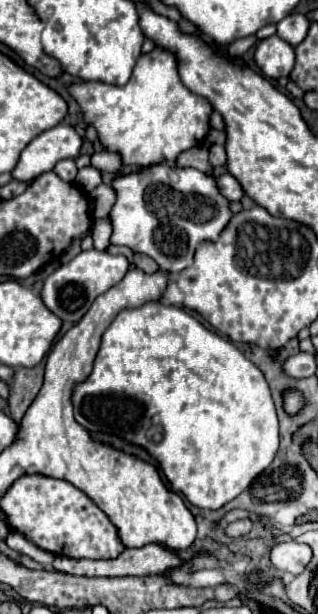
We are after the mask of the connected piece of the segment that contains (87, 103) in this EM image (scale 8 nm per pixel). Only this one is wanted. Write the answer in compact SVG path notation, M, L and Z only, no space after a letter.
M156 46L152 52L138 58L126 86L106 82L68 84L70 96L82 108L84 124L96 128L104 150L118 152L122 164L152 166L174 162L182 152L198 146L206 138L212 104L182 84L178 64L180 60L174 52Z

